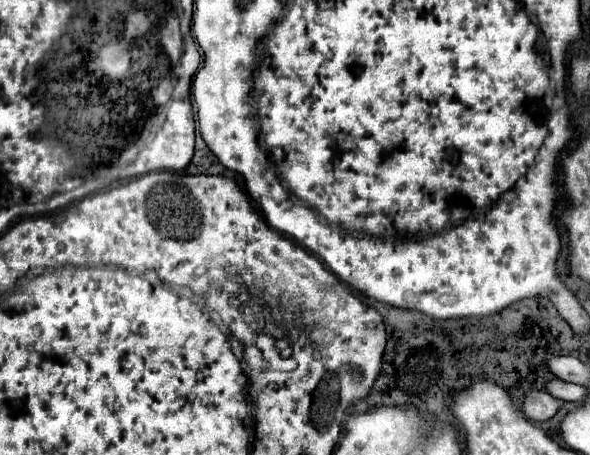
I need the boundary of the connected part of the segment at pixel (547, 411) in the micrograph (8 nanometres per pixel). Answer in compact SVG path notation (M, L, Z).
M530 391L524 399L524 413L532 421L546 421L560 409L560 399L546 391Z

